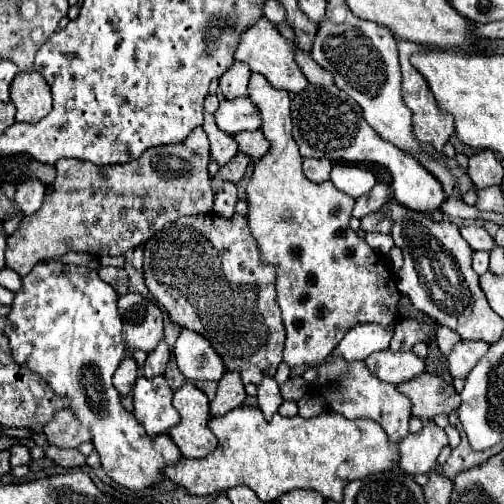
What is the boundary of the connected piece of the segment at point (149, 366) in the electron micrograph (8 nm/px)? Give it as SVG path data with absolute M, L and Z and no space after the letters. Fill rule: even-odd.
M160 342L160 346L156 346L154 354L148 354L146 362L144 362L144 376L146 378L156 378L156 376L162 376L166 372L166 366L168 366L168 360L170 360L170 348L166 342Z

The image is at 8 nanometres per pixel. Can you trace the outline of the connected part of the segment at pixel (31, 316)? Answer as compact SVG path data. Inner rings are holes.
M40 262L28 276L22 278L22 290L16 292L12 312L6 318L6 334L16 362L40 374L56 390L56 394L72 400L70 410L74 410L74 414L78 414L78 418L92 428L92 444L100 454L106 474L130 492L140 492L166 480L164 470L168 466L176 466L182 456L168 434L152 442L148 434L144 434L144 428L138 426L134 414L126 412L120 404L120 396L112 384L112 374L122 362L126 346L122 340L122 322L116 310L116 300L118 294L110 284L98 278L96 270L60 262Z

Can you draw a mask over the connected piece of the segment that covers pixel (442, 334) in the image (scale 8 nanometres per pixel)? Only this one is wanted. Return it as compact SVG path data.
M438 326L438 330L436 330L436 340L438 340L438 346L440 346L442 354L448 354L448 350L460 340L460 336L458 336L454 330L446 328L446 326Z

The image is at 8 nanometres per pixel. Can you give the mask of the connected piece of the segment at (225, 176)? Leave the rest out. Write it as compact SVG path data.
M238 152L236 158L232 158L232 162L224 164L218 174L216 174L211 180L211 187L214 192L220 188L220 186L225 182L232 182L232 184L238 184L246 172L246 168L252 164L252 158Z

